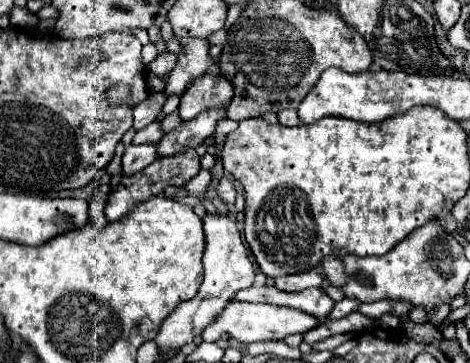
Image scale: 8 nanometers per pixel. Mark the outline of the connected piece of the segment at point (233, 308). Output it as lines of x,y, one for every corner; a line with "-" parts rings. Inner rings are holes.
231,301
225,305
223,313
215,323
203,329
203,341
219,341
223,333
233,337
239,343
257,343
257,341
283,341
287,335
295,333
307,333
309,329
315,329
321,325
323,319
317,319
305,311
291,309
291,307
279,307
279,305
259,305
259,303
239,303

